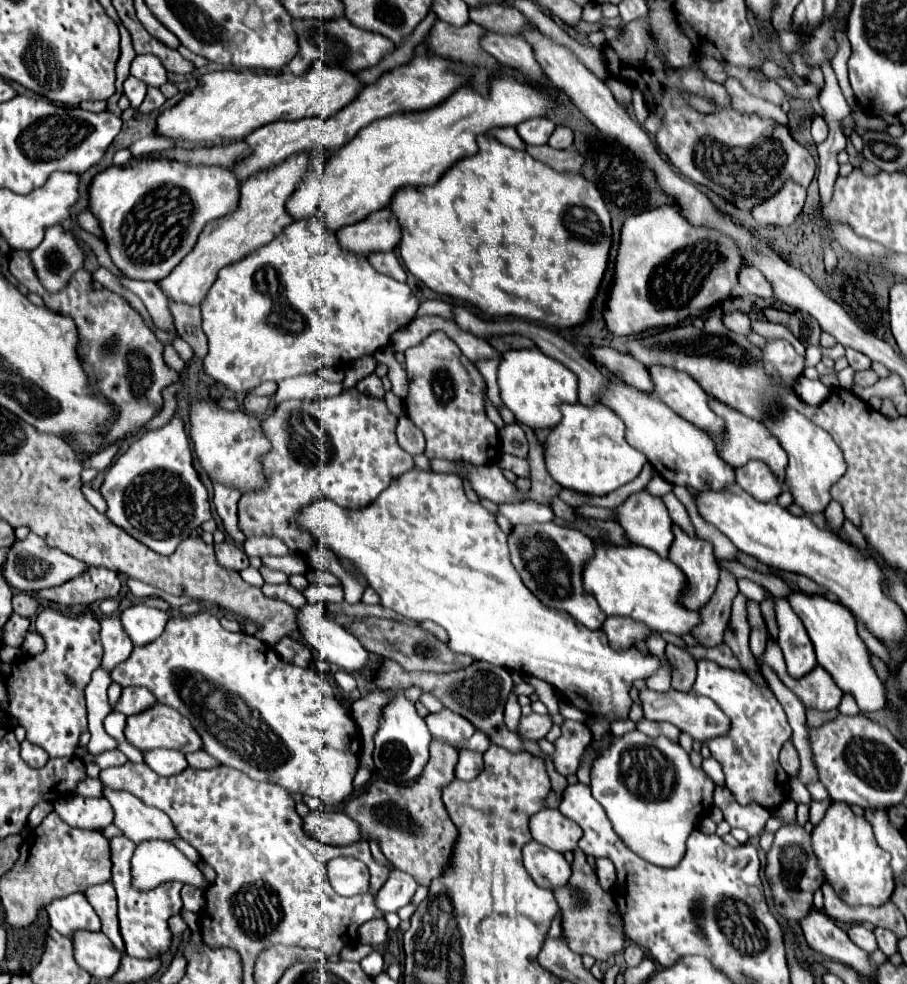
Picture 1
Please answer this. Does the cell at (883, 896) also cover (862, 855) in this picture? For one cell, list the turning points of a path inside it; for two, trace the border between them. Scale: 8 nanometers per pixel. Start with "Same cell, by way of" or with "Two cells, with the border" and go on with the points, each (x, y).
Same cell, by way of (871, 878)

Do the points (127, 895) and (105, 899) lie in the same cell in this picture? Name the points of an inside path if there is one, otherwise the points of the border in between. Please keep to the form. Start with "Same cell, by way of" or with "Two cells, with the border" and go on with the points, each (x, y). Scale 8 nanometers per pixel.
Two cells, with the border (111, 881), (114, 885), (117, 894), (118, 920), (120, 925), (120, 932), (122, 933), (122, 938), (125, 942), (125, 955)

